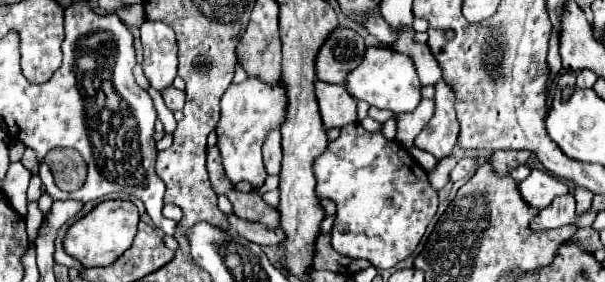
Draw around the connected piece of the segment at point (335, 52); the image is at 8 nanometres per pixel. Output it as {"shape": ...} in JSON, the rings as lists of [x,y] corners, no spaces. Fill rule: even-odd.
{"shape":[[[338,26],[330,32],[316,56],[316,78],[330,84],[344,84],[346,76],[362,62],[364,40],[350,28]]]}

